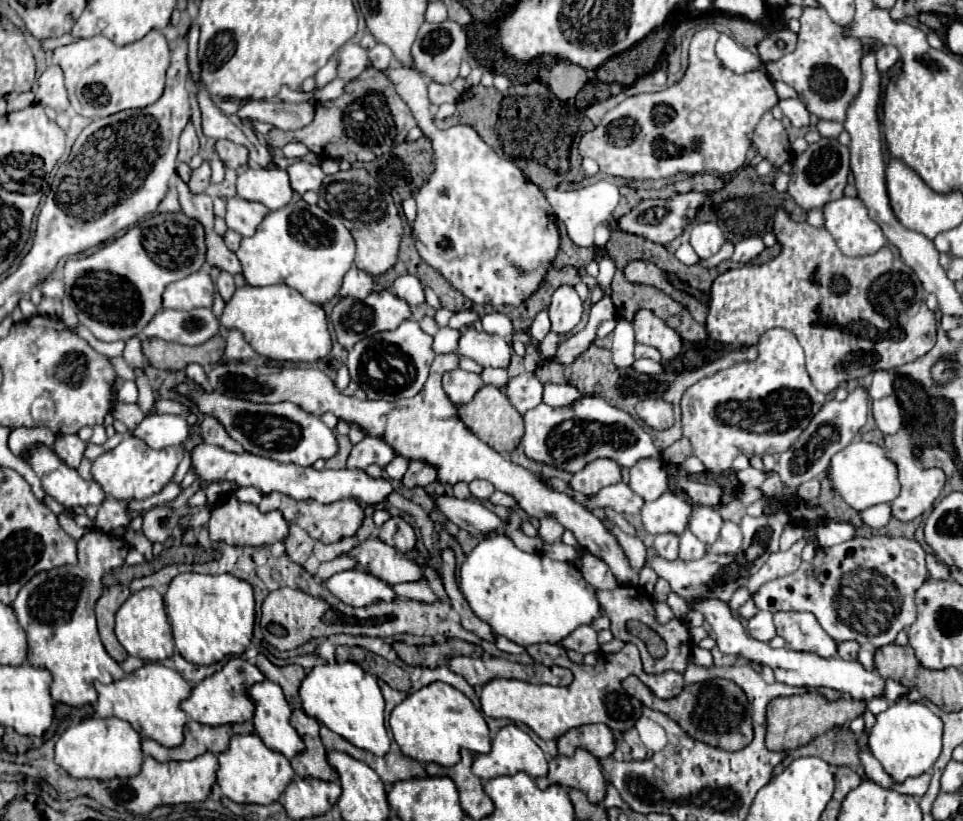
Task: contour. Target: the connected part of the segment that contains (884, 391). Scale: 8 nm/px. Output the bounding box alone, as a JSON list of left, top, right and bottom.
[869,369,893,399]

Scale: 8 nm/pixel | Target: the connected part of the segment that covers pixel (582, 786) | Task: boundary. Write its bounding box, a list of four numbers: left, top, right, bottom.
[536,749,605,803]

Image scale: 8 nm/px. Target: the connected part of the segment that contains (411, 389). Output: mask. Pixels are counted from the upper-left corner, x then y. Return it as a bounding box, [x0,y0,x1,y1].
[347,319,435,401]

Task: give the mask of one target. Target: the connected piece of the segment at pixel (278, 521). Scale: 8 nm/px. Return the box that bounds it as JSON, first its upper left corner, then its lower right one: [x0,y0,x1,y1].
[207,495,287,545]

